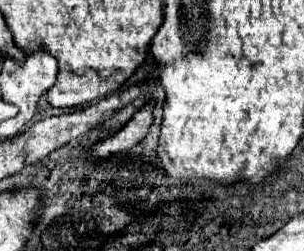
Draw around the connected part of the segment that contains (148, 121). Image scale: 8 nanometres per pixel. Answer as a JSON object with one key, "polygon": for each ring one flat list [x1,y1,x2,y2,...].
{"polygon":[[147,104,141,110,137,110,137,114,125,124,125,128,121,128,119,132,115,132,113,136,95,146,93,150,95,158,107,158,107,154,117,154,135,146,145,138,151,124,153,124,153,104]]}

